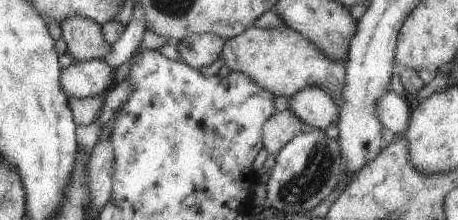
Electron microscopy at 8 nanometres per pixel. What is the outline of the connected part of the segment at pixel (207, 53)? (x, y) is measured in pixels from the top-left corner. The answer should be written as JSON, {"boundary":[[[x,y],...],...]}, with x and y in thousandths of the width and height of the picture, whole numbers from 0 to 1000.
{"boundary":[[[463,150],[410,155],[382,195],[393,277],[421,314],[454,300],[476,268],[491,177]]]}

